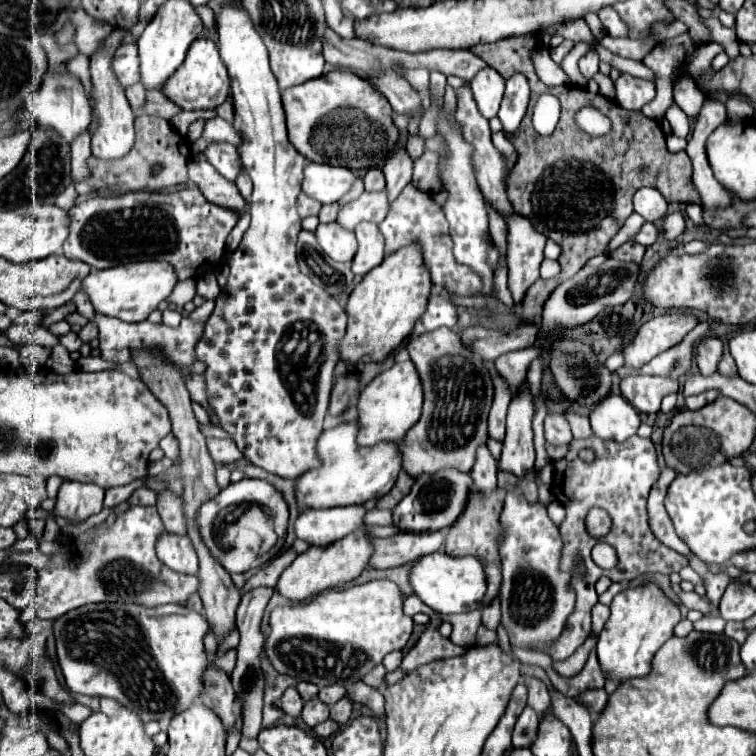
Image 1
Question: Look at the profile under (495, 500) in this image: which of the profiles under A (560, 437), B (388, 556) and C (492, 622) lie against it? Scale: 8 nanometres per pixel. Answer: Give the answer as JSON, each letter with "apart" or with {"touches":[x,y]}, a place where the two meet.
{"A":"apart","B":{"touches":[444,540]},"C":{"touches":[490,599]}}

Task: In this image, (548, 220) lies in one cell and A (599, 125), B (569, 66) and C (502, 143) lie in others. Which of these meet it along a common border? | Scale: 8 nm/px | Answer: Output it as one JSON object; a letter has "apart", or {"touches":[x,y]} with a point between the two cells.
{"A":{"touches":[595,109]},"B":{"touches":[577,85]},"C":{"touches":[513,147]}}

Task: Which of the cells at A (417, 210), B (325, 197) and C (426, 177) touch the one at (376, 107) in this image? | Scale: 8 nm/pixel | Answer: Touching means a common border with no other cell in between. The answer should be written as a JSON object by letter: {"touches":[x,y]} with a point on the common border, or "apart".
{"A":"apart","B":{"touches":[333,165]},"C":"apart"}

